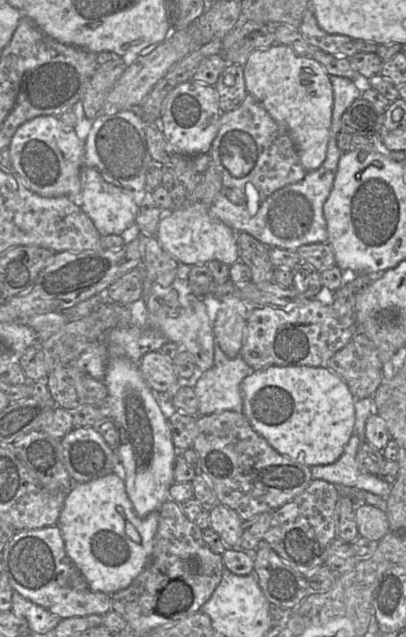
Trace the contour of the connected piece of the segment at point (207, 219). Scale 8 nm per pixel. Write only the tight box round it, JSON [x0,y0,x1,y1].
[155,204,239,266]

